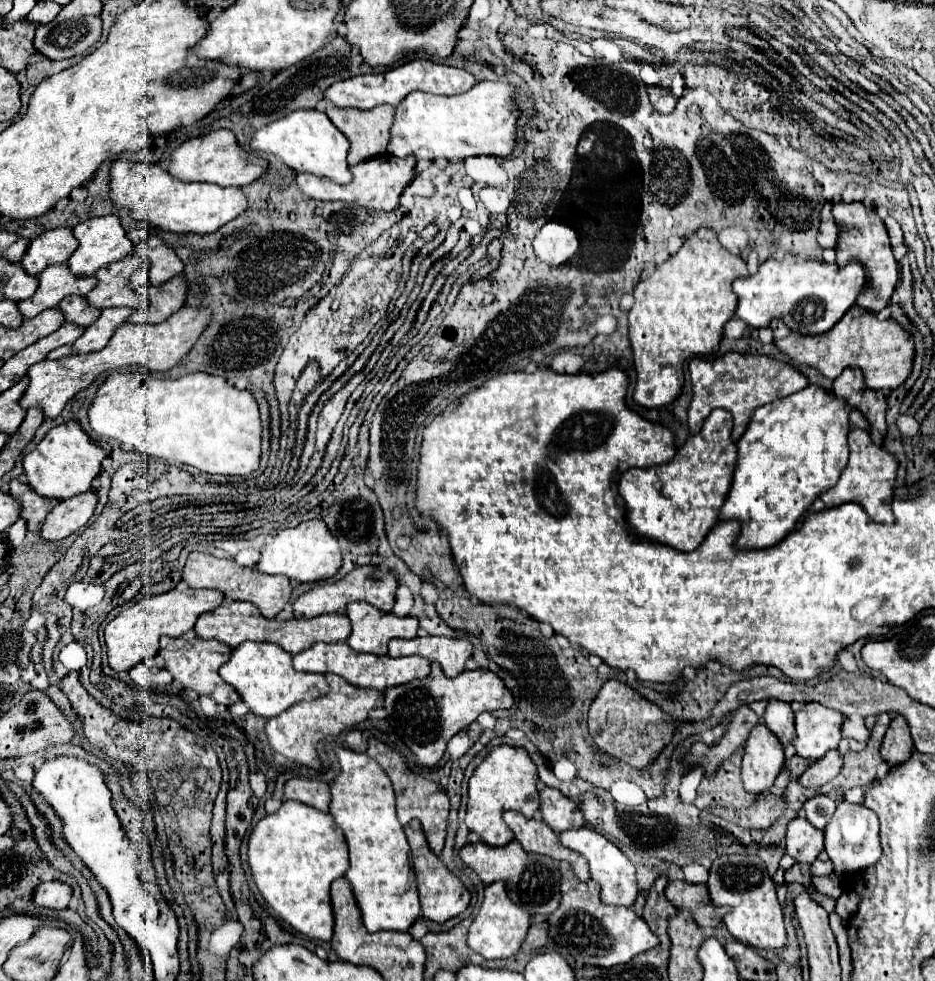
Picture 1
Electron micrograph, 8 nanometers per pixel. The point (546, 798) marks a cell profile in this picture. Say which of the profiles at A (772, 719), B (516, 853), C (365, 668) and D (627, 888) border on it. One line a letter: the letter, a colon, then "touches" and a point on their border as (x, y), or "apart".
A: apart
B: apart
C: apart
D: touches (571, 828)

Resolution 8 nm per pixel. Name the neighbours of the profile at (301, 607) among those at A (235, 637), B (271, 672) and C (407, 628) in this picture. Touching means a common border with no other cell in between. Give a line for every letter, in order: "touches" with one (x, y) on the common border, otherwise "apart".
A: touches (317, 615)
B: apart
C: touches (369, 604)

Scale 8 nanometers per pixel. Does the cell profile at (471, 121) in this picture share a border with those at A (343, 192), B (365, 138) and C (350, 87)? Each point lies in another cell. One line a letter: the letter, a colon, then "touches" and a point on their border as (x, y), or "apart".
A: touches (403, 157)
B: touches (389, 131)
C: touches (435, 94)

